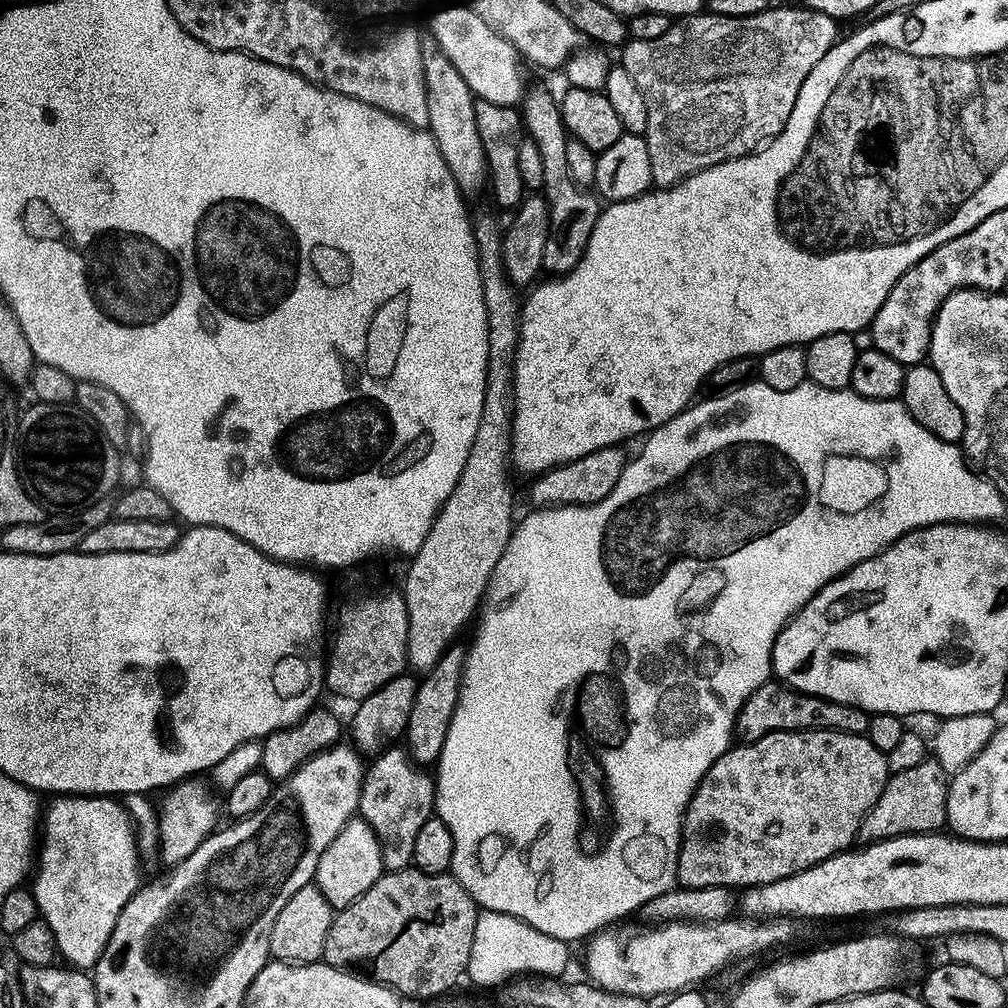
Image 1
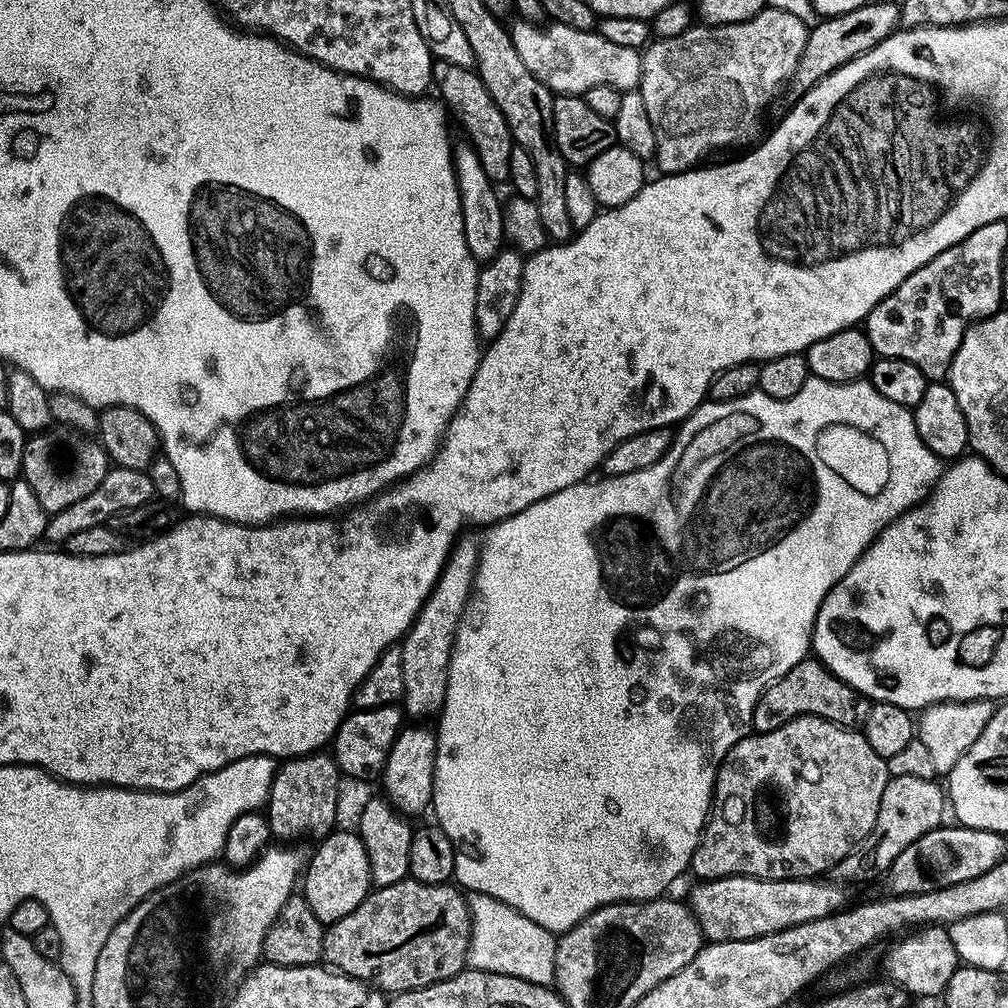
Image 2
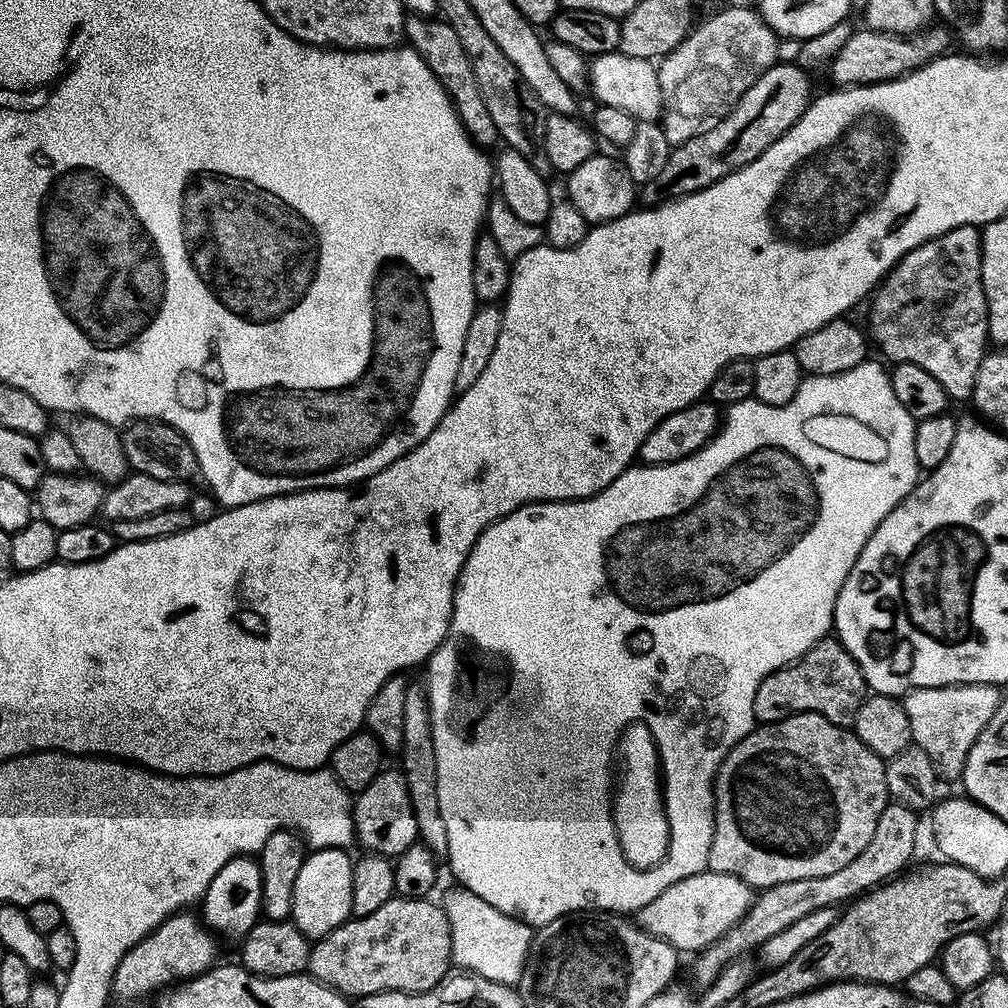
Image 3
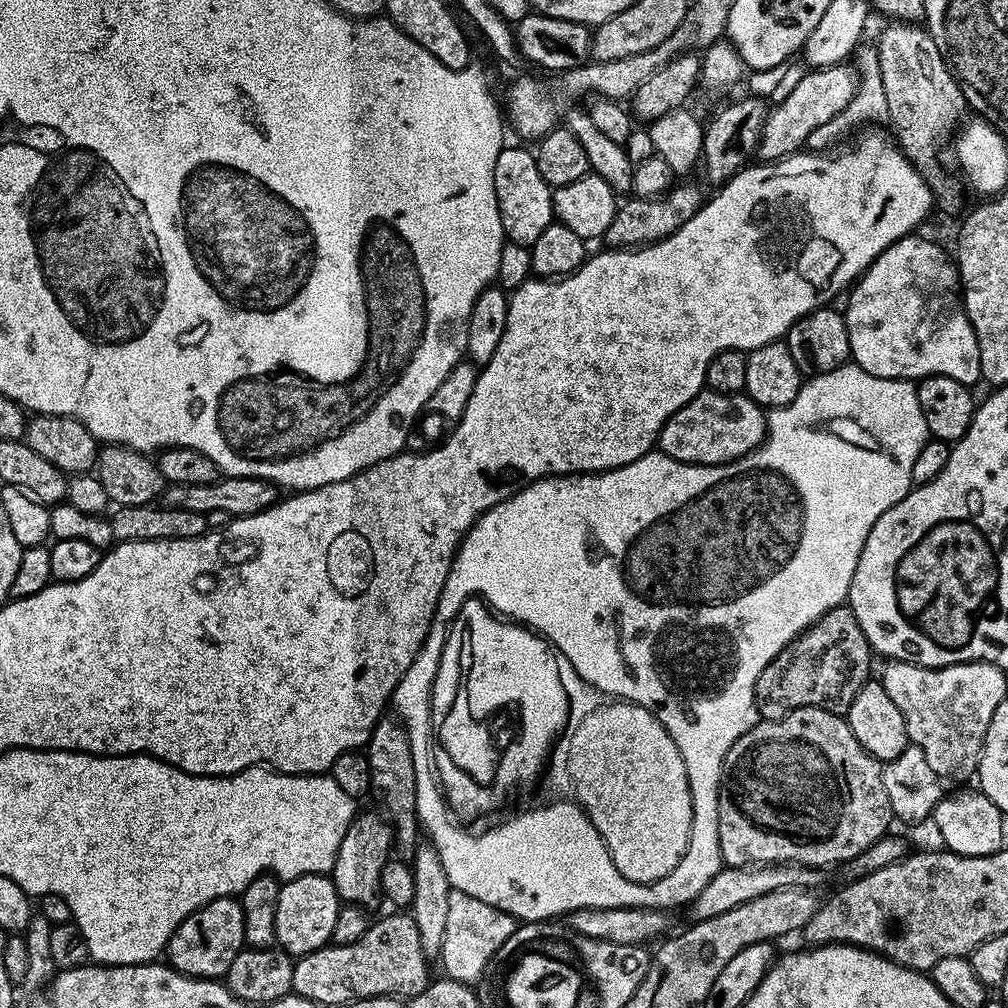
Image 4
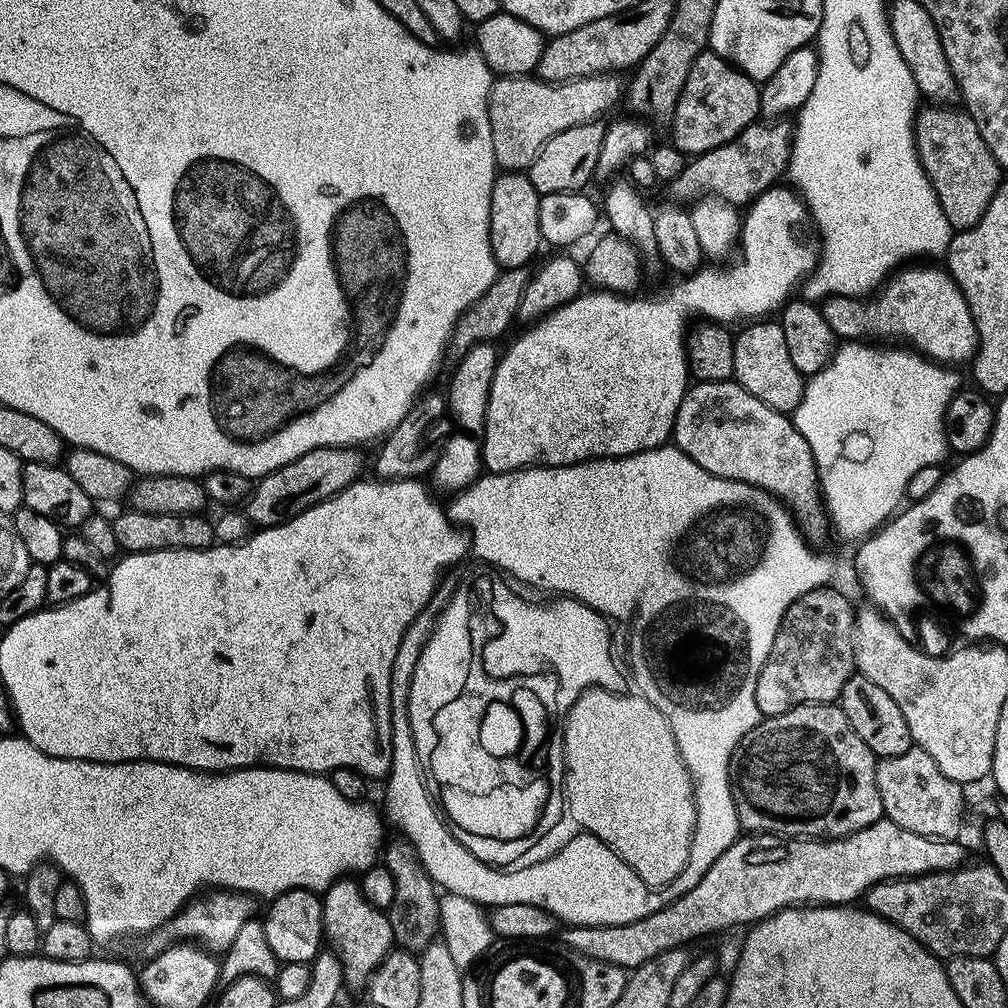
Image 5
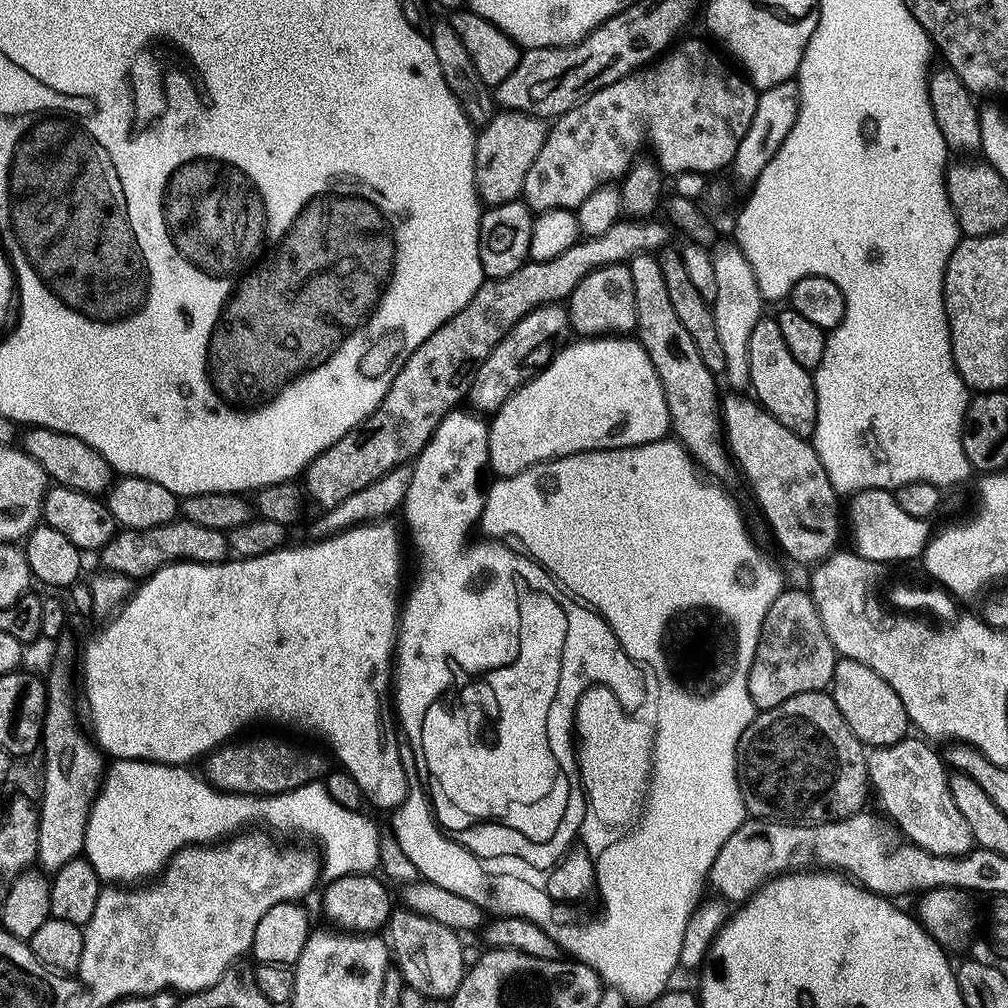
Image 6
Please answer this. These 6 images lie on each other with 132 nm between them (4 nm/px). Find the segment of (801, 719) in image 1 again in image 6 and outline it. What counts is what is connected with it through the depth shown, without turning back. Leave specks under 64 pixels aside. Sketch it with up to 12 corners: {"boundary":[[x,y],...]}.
{"boundary":[[811,591],[766,610],[748,689],[757,710],[825,691],[838,653]]}

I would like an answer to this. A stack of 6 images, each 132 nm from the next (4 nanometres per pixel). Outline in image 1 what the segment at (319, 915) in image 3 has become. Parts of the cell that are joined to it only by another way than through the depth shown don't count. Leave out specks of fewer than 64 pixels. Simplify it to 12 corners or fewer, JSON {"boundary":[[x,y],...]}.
{"boundary":[[365,820],[322,850],[314,883],[333,910],[366,894],[385,871]]}

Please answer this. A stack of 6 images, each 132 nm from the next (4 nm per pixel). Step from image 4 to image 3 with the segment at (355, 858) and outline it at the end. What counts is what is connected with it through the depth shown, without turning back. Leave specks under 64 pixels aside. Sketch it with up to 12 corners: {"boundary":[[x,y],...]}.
{"boundary":[[403,771],[355,797],[355,843],[395,858],[417,843]]}

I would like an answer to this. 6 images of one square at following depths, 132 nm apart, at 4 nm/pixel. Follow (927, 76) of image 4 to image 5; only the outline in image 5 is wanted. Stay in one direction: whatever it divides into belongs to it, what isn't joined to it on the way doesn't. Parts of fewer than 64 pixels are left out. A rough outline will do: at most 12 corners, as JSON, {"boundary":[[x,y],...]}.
{"boundary":[[924,106],[920,164],[953,230],[1002,183],[967,110]]}

